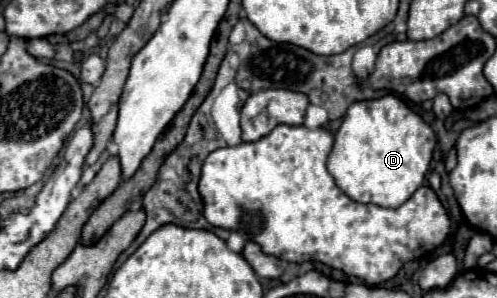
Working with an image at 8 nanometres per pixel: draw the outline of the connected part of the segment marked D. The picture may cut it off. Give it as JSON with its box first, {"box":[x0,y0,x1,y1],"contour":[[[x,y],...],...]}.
{"box":[328,93,438,207],"contour":[[[390,93],[380,99],[358,101],[348,107],[340,129],[336,131],[336,143],[328,159],[328,171],[334,177],[336,185],[350,199],[358,203],[374,203],[378,207],[400,207],[424,183],[436,143],[438,139],[434,129],[418,113],[414,113],[400,97]]]}

